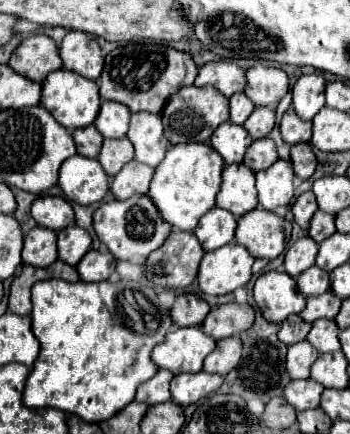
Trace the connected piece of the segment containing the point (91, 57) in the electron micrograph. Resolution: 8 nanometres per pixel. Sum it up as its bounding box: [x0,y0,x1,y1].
[59,31,103,79]

